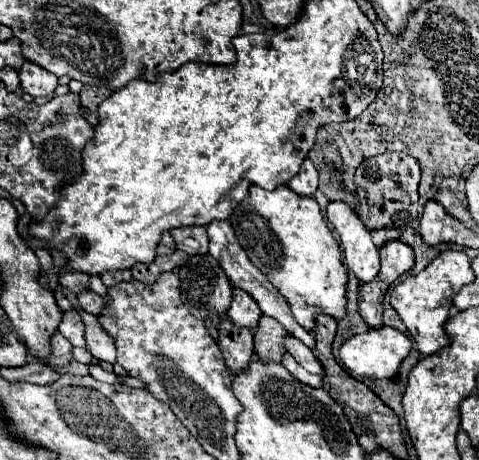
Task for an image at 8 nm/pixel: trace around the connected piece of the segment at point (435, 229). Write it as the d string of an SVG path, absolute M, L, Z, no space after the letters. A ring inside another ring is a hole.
M429 200L425 204L419 228L425 244L435 246L439 242L455 242L459 226L459 220L447 214L447 210L437 200Z

